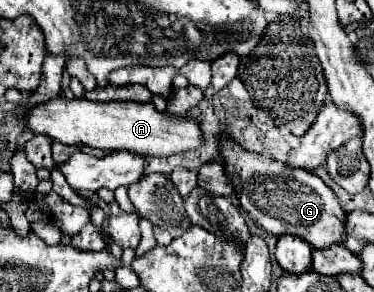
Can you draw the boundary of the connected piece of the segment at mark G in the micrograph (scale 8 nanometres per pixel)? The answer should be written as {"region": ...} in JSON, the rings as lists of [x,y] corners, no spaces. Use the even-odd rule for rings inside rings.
{"region":[[[222,136],[220,142],[220,158],[224,160],[226,176],[240,200],[240,210],[244,210],[264,232],[274,236],[302,236],[312,248],[328,248],[342,242],[346,212],[340,208],[338,198],[322,178],[310,170],[278,162],[268,154],[250,152],[228,136]],[[238,186],[242,186],[240,194]]]}

